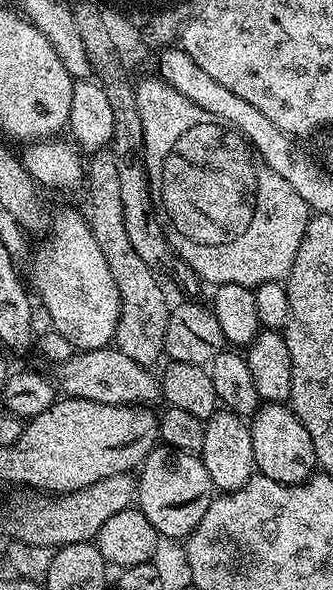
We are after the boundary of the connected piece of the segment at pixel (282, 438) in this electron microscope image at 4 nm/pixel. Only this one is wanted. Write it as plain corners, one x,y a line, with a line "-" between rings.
266,402
251,416
249,432
251,446
255,449
255,468
260,474
280,483
303,483
314,474
317,467
315,445
311,445
311,433
303,429
292,407
284,402

